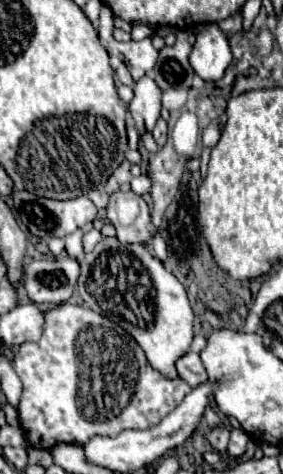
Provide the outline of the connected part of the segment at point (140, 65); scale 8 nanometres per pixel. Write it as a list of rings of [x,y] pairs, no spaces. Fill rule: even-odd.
[[[148,37],[142,39],[142,41],[128,41],[128,43],[118,43],[112,38],[109,47],[108,53],[110,55],[120,55],[122,57],[122,61],[126,63],[134,81],[144,77],[156,65],[158,51],[154,49],[154,45]]]

